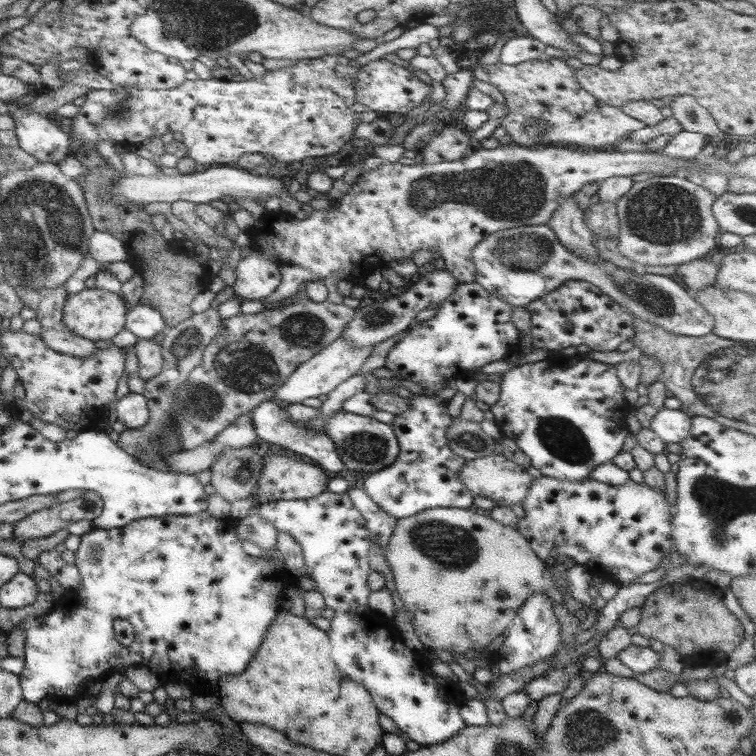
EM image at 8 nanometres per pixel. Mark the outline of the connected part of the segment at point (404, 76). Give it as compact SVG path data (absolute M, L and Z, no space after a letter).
M374 59L359 67L355 75L357 83L354 88L354 102L362 104L378 115L388 113L407 113L419 107L427 95L431 95L432 87L417 79L409 68L404 68L385 59Z

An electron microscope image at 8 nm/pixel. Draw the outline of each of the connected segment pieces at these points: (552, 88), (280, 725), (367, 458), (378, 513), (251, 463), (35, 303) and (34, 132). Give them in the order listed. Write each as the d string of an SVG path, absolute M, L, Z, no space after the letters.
M548 58L541 61L533 59L516 65L501 64L499 61L489 65L477 65L472 70L472 78L495 86L503 95L507 107L507 115L502 118L500 126L511 137L511 143L525 148L540 146L569 146L578 150L601 150L601 147L613 148L629 134L644 128L646 125L629 115L622 114L619 109L597 101L593 95L581 89L581 84L575 79L573 69L565 60Z
M283 610L264 630L255 658L241 674L225 674L218 680L219 707L237 724L261 725L285 733L315 718L339 694L341 672L333 663L327 634L304 618Z
M343 411L335 412L323 422L323 432L333 441L337 456L343 462L344 472L354 470L372 474L374 471L389 466L399 452L399 445L393 435L391 425L381 423L371 417Z
M353 487L347 492L349 500L365 519L365 528L369 532L369 540L372 543L385 547L391 532L396 524L396 518L383 512L361 487Z
M251 446L225 448L208 469L211 486L229 504L253 495L261 476L262 455L258 452Z
M63 284L49 289L41 288L41 290L31 290L29 286L15 286L14 289L15 293L17 293L17 297L21 299L22 306L33 310L33 313L35 313L35 319L38 320L40 324L39 336L47 345L47 348L59 354L75 356L75 358L87 358L87 356L91 356L97 352L98 348L93 345L93 341L73 334L73 332L63 324L63 305L69 295Z
M8 104L8 111L15 123L14 134L18 148L29 154L37 163L57 165L70 154L68 134L61 132L43 114L31 111L25 104Z

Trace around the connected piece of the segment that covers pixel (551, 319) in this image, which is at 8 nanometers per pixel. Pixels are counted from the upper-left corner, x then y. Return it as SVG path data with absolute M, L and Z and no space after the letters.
M582 280L565 281L555 290L525 306L530 313L531 344L534 349L560 350L585 344L590 350L611 352L625 340L633 338L633 316L613 302L595 285Z

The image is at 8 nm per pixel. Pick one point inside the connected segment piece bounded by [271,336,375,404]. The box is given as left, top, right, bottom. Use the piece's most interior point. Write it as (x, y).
(338, 361)

